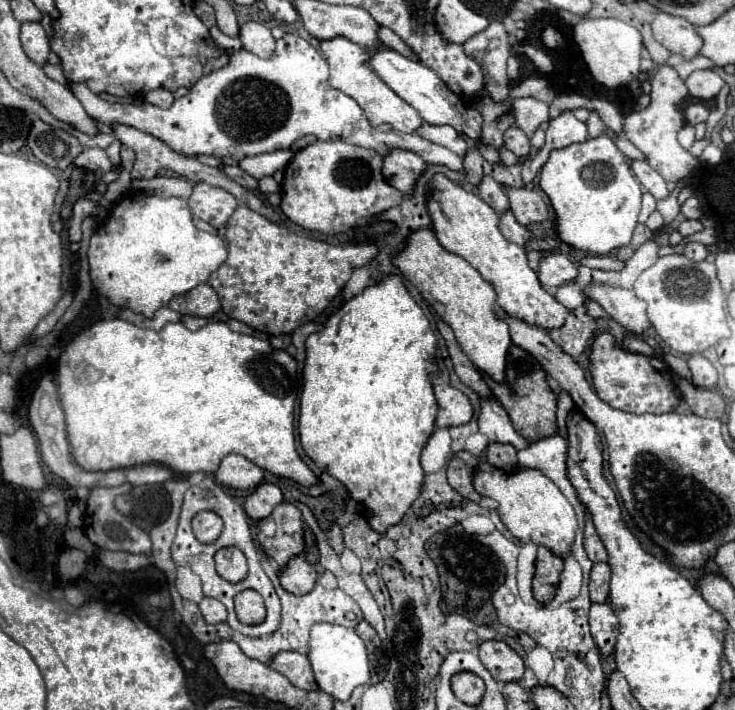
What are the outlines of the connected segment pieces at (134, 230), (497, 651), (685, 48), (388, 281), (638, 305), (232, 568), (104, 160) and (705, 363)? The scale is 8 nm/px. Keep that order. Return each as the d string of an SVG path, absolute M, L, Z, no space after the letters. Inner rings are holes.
M127 193L111 211L109 219L95 231L89 243L89 275L97 293L105 295L113 305L127 307L151 319L157 309L165 307L175 295L183 295L205 283L209 275L227 259L227 245L219 235L199 231L191 221L185 199L155 197L143 193Z
M483 641L479 659L489 669L495 681L515 681L523 677L523 659L505 641Z
M657 13L651 27L653 27L653 37L665 49L669 49L671 53L677 53L685 59L693 59L703 45L695 27L689 21L685 21L683 17L675 17L669 13Z
M397 275L385 277L375 287L367 287L361 295L343 303L329 317L325 329L313 333L305 343L307 359L299 413L301 447L315 465L345 485L353 501L363 501L361 513L377 533L385 533L403 519L419 497L419 485L423 485L425 473L419 457L435 429L437 415L433 383L429 379L433 373L437 375L435 345L437 339L425 313ZM423 349L427 349L429 361L423 359Z
M587 285L587 299L599 303L623 329L641 335L649 327L645 303L633 291L613 285Z
M235 547L219 549L215 553L215 565L217 565L217 573L231 583L237 583L247 575L247 559Z
M85 149L83 153L79 153L79 157L75 157L73 163L77 167L93 171L97 177L111 171L111 167L113 167L113 163L109 161L109 157L107 157L107 153L103 149Z
M691 355L687 359L687 365L691 369L691 381L699 389L713 389L717 385L717 369L709 359L703 355Z

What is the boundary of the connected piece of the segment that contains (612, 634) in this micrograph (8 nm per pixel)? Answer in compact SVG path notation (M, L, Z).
M593 603L589 611L591 637L597 643L601 655L611 655L615 651L617 635L619 635L619 619L607 603Z

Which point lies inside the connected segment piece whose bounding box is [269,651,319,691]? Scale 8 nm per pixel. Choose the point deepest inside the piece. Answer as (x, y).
(295, 666)

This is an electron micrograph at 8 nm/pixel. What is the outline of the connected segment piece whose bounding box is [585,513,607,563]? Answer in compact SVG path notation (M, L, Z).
M585 513L585 515L587 515L587 521L585 521L585 551L587 551L591 561L607 563L607 551L605 551L601 539L599 539L595 527L593 527L593 521L591 521L589 513Z

